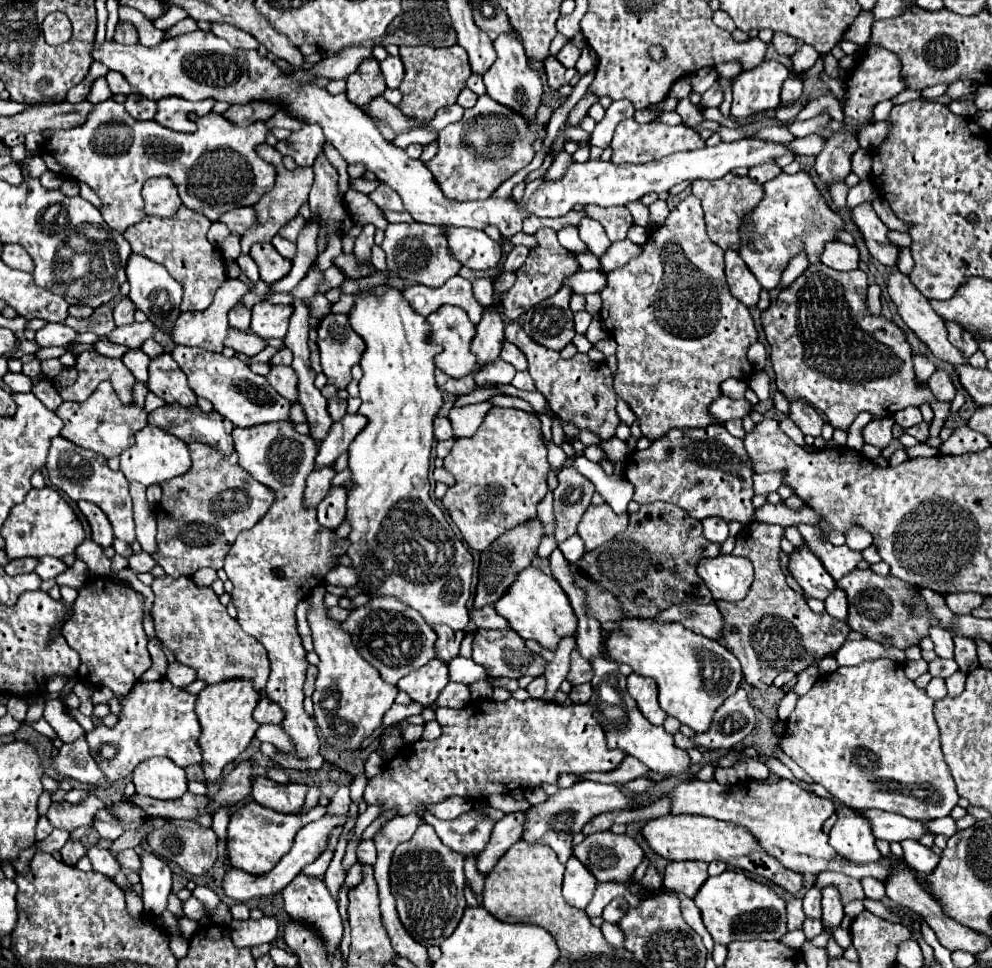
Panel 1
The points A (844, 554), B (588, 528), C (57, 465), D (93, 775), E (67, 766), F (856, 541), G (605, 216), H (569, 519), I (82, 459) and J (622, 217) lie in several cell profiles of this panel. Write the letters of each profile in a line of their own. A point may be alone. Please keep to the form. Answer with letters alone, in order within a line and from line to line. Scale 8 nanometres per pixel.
A
B
C I
D E
F
G J
H

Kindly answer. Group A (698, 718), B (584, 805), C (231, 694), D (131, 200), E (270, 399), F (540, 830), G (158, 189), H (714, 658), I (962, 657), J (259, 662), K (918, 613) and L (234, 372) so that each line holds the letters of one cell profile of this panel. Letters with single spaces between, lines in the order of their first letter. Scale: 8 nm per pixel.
A H
B F
C
D
E L
G
I
J
K

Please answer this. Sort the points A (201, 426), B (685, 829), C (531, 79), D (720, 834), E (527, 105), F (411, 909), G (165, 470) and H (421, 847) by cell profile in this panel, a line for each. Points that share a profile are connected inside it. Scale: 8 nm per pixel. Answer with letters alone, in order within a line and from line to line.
A
B D
C E
F H
G

